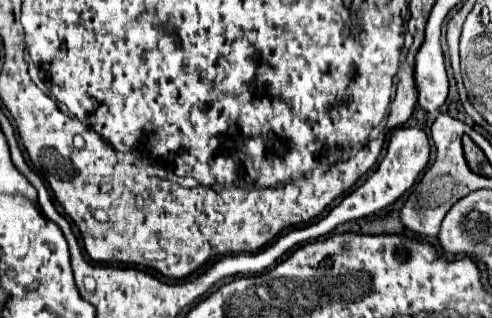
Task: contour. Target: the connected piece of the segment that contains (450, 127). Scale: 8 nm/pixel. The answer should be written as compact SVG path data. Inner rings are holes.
M440 114L436 122L432 124L432 138L436 144L436 162L430 166L430 170L422 176L418 186L408 196L404 208L400 210L400 218L406 228L412 232L418 232L422 236L438 236L440 224L448 210L464 198L468 192L474 192L474 172L470 172L464 152L462 152L462 136L468 134L470 126L464 122L450 118L448 114Z

